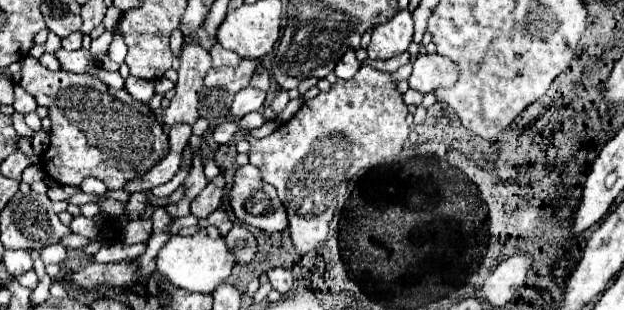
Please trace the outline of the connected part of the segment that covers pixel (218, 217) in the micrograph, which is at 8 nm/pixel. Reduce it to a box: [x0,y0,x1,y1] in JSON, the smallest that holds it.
[198,209,234,235]

